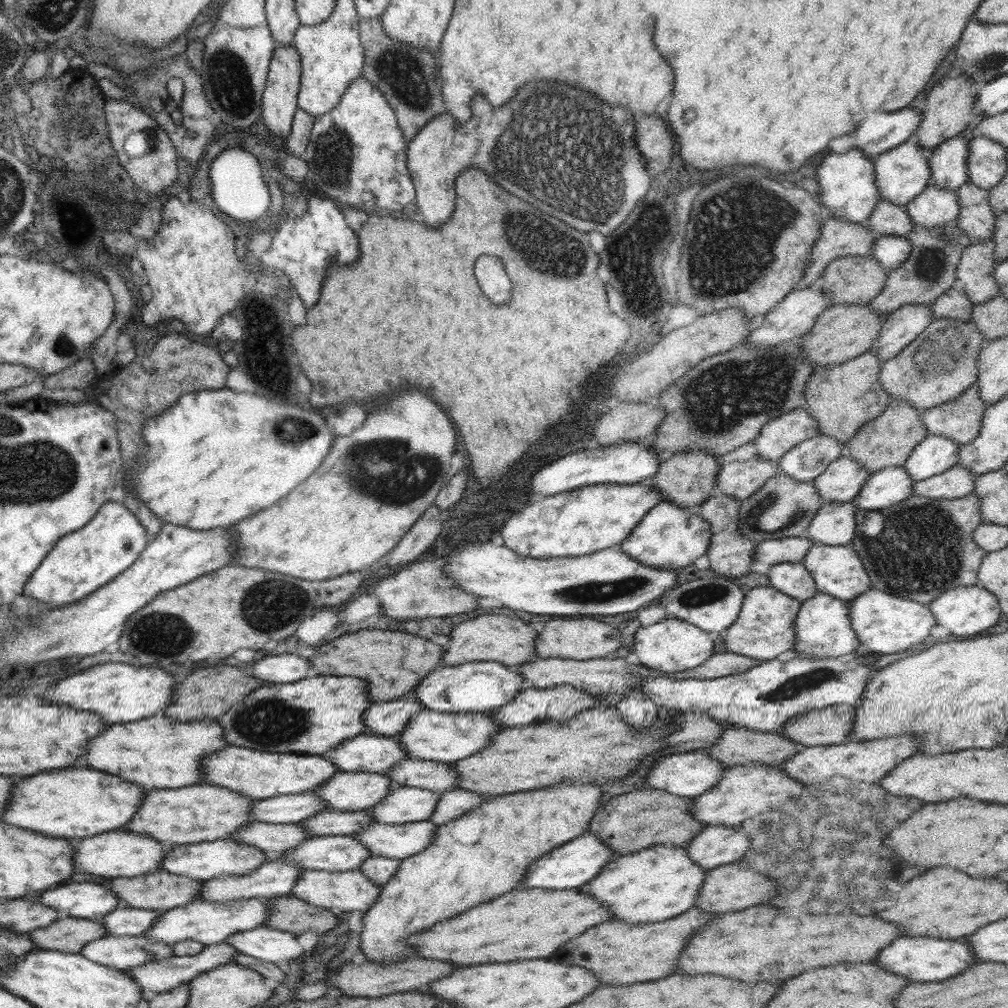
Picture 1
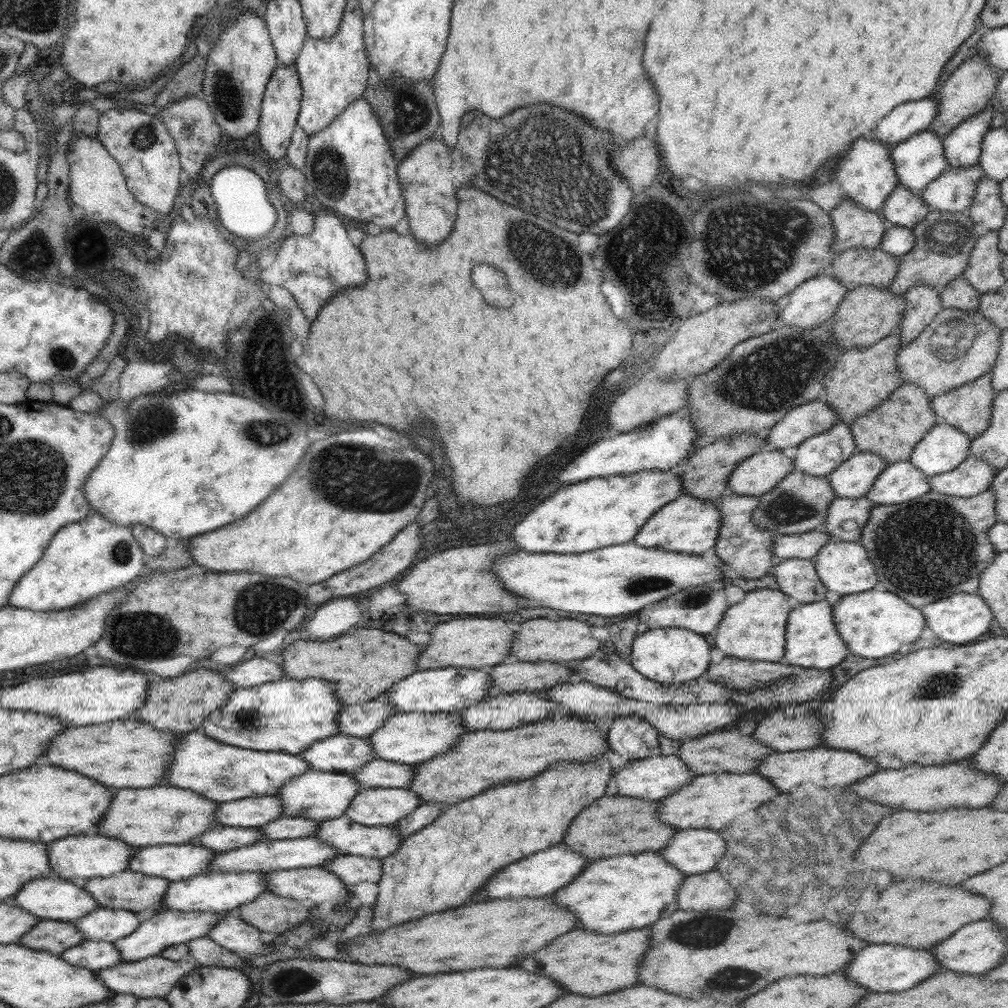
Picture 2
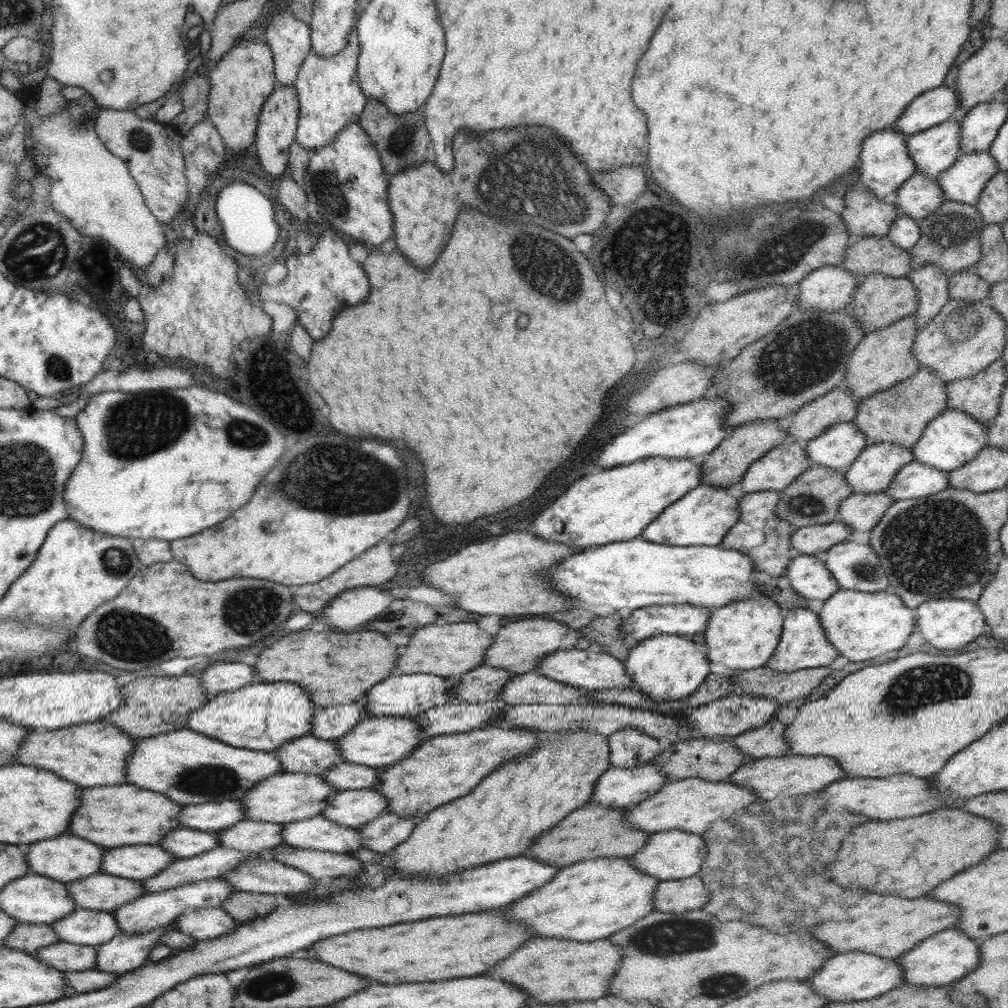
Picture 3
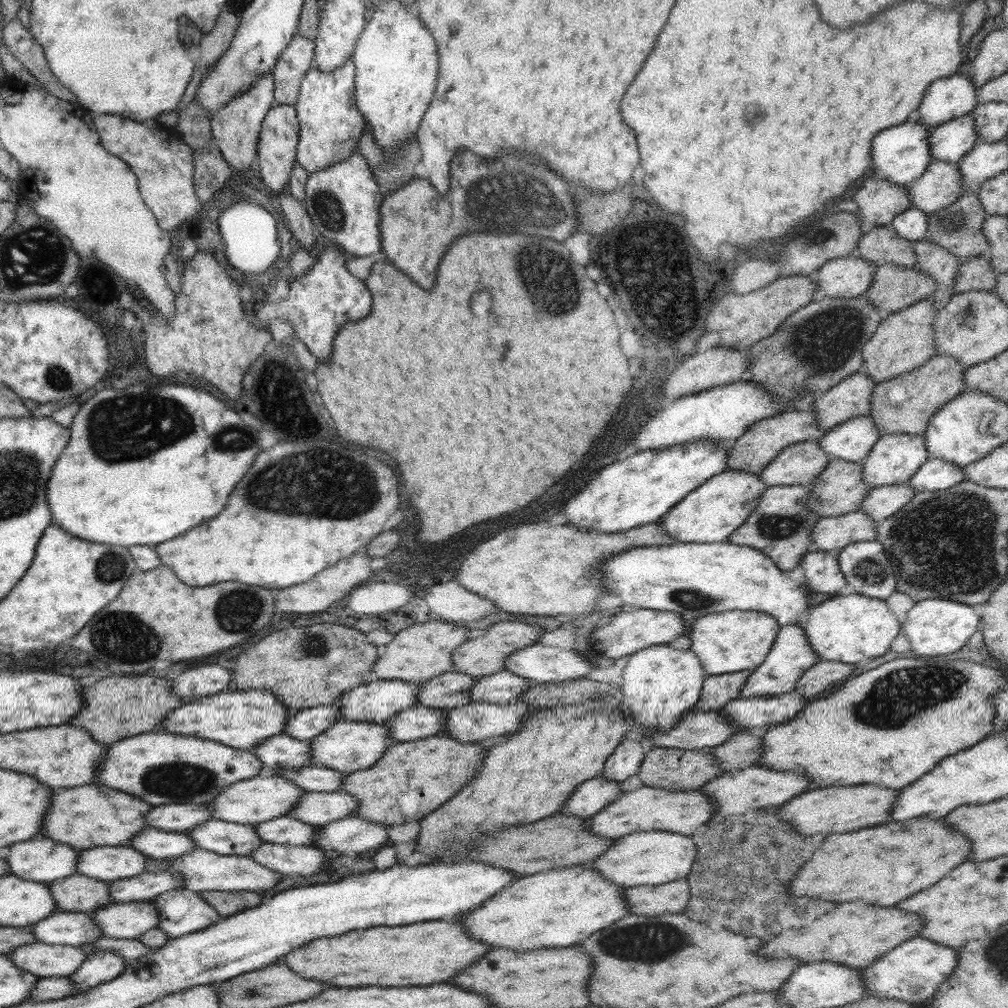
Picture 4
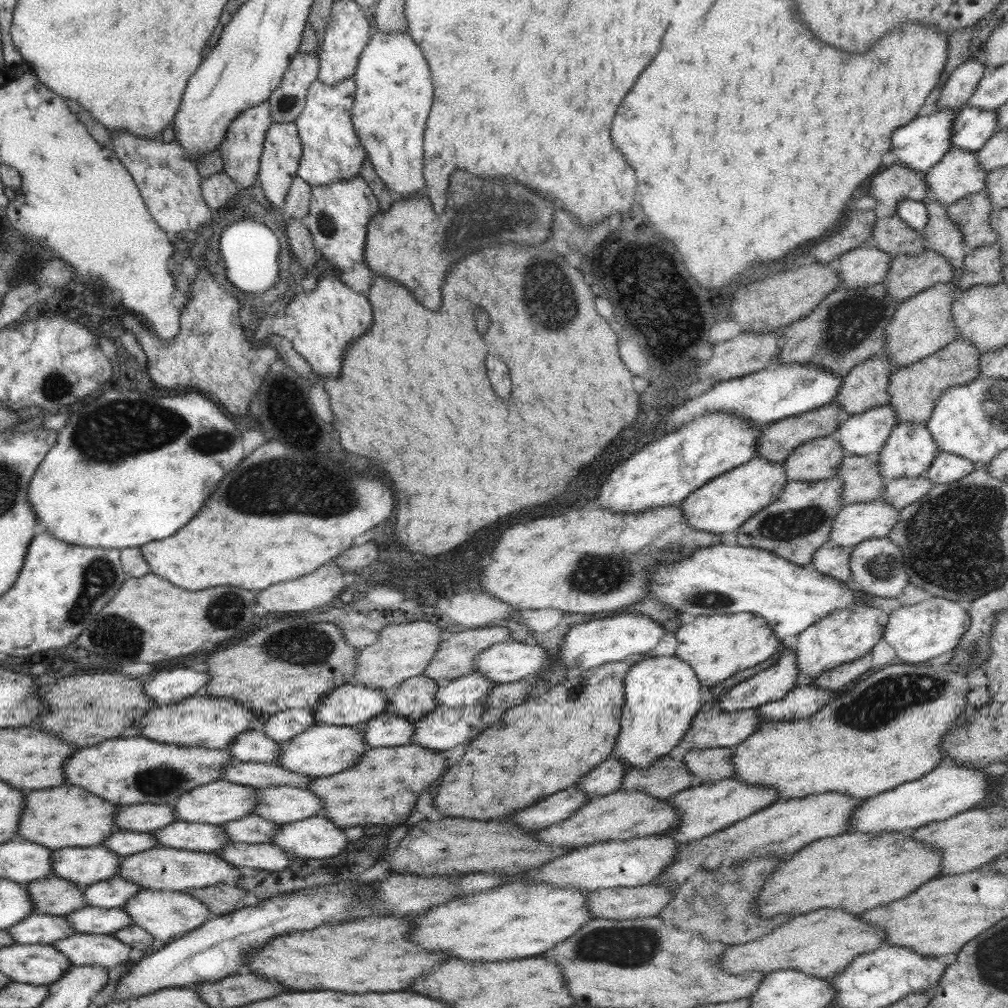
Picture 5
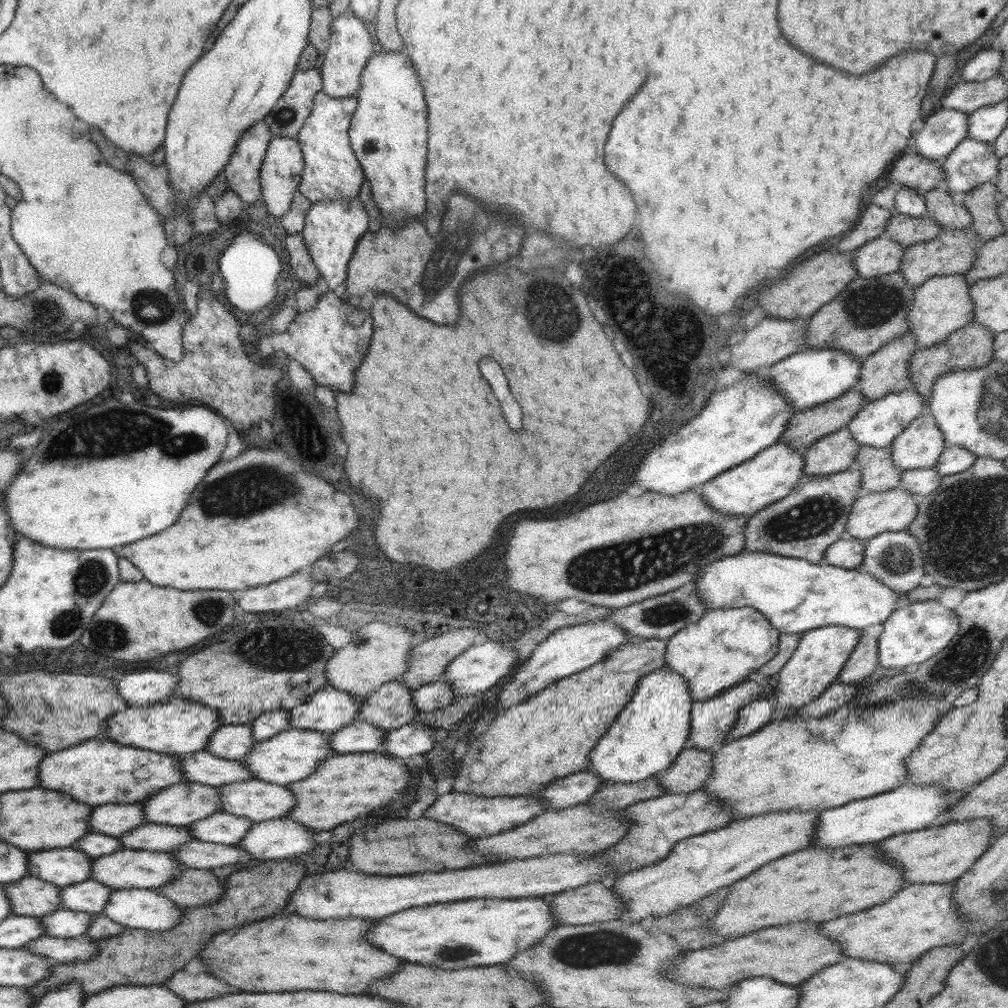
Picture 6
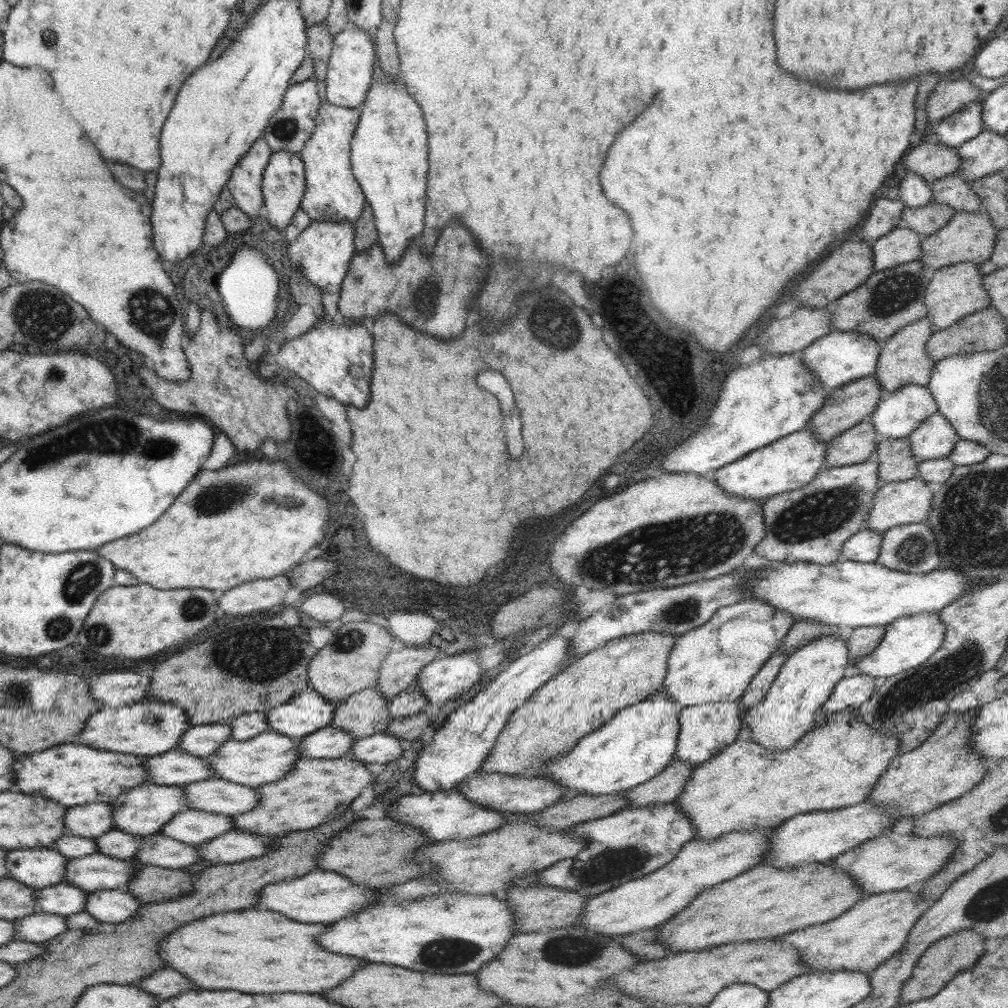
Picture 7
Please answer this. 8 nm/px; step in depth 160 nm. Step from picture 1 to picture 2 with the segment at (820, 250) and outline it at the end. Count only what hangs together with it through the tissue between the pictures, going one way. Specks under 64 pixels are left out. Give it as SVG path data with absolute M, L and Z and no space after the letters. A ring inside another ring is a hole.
M844 199L829 215L835 230L835 240L831 246L834 253L847 248L881 246L888 224L879 213L862 208L852 199Z

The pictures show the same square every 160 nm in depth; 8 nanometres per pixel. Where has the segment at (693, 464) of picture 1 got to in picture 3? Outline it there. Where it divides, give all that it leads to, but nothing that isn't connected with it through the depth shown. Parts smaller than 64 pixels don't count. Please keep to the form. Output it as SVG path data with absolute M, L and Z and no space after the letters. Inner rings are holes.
M760 419L734 427L729 430L727 437L712 451L712 454L700 464L701 483L728 489L732 484L742 482L748 467L788 436L786 429L778 427L776 419Z

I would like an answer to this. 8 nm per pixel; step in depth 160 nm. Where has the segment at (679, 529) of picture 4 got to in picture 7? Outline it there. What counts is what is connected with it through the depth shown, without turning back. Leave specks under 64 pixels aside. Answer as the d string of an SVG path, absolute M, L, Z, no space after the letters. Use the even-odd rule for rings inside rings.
M804 427L768 444L767 447L749 452L740 460L717 468L711 477L727 492L761 504L775 494L793 491L812 482L816 474L826 469L826 442L822 442L810 427Z

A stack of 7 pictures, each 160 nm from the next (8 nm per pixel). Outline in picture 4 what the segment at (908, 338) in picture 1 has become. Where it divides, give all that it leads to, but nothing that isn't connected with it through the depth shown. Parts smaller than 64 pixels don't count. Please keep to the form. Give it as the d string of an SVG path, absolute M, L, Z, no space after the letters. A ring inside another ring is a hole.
M924 238L913 243L913 251L916 253L918 268L928 273L937 284L936 290L929 296L937 312L944 308L945 304L955 293L954 283L959 271L961 260L950 254L948 250L940 248L938 244Z

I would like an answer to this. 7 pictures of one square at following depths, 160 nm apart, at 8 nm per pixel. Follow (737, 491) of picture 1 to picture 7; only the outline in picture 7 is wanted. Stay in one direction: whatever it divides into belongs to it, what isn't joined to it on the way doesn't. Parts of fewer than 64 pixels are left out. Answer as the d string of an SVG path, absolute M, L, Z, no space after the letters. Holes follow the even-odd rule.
M867 417L826 443L827 466L844 466L871 460L878 438L872 421Z

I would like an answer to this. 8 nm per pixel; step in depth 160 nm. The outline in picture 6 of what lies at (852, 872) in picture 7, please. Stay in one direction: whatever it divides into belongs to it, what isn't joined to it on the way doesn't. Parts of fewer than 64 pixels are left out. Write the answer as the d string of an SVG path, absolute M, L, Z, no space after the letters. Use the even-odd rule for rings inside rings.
M987 818L950 821L942 826L935 824L928 829L892 835L879 840L875 846L885 854L885 858L889 858L891 863L904 868L903 882L906 882L904 886L913 883L950 884L972 868L976 859L984 854L996 838L994 830L995 826Z

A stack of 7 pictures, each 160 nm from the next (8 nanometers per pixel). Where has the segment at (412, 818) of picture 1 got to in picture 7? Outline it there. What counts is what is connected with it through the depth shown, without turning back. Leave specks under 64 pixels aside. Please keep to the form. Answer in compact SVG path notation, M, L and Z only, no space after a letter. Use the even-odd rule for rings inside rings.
M212 777L182 786L190 809L234 816L250 812L259 803L259 792L252 786Z

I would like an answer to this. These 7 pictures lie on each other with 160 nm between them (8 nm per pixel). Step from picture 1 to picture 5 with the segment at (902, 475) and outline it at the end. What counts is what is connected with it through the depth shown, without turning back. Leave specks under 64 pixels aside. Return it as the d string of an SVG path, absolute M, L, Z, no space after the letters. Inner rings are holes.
M939 451L937 457L932 461L930 468L923 474L932 484L950 484L968 476L975 469L973 462L967 458Z

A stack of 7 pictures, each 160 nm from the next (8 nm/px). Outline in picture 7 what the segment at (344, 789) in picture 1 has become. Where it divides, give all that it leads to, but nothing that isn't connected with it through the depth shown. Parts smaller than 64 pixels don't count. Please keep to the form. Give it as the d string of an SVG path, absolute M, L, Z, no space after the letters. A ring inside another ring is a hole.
M151 782L122 791L122 794L113 800L111 805L113 806L113 826L116 829L126 834L139 834L144 837L160 833L164 823L169 821L177 812L190 809L183 787L152 784Z

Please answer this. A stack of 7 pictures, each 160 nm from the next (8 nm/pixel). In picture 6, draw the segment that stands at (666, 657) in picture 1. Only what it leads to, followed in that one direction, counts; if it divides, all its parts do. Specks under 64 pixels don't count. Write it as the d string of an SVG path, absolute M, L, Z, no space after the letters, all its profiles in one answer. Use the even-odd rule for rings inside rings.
M663 666L654 672L645 674L636 687L634 696L621 710L611 728L600 737L588 755L588 770L595 772L604 783L612 782L638 782L651 776L658 776L661 771L670 768L679 752L689 743L687 736L690 732L691 699L686 679L674 672L671 668Z

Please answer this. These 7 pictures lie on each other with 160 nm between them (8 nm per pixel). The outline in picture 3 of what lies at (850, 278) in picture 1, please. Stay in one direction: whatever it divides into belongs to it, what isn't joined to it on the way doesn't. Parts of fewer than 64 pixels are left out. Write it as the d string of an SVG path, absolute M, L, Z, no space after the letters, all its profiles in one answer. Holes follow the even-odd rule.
M888 236L857 238L847 247L841 263L860 279L870 273L904 277L911 271L911 254L896 246Z

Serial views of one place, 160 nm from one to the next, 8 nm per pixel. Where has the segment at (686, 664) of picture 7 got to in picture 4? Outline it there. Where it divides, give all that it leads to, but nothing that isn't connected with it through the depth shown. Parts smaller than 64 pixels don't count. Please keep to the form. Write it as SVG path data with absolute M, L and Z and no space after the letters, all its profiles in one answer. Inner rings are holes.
M757 611L713 613L695 620L691 627L692 630L688 634L691 640L689 650L700 659L706 677L712 674L754 670L770 653L780 630L774 617Z

